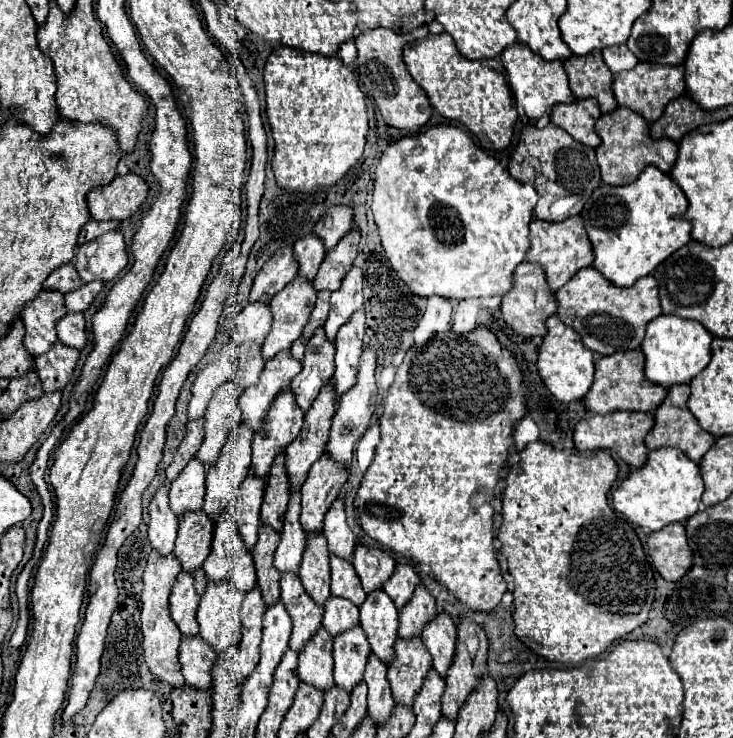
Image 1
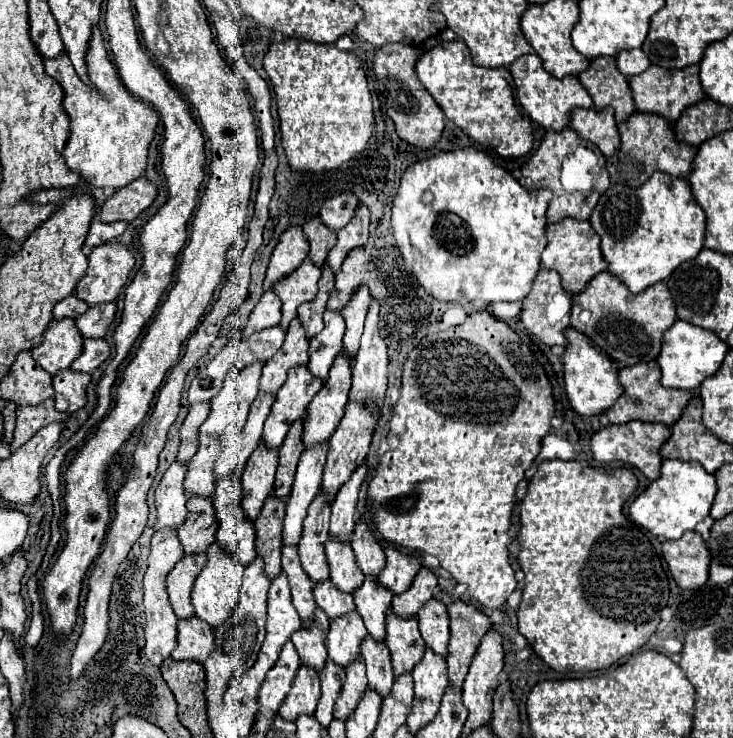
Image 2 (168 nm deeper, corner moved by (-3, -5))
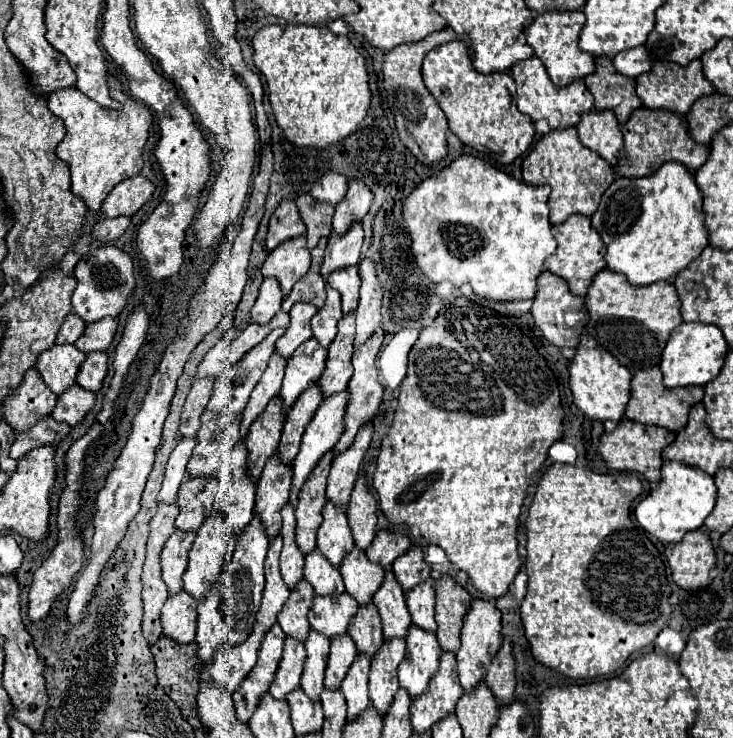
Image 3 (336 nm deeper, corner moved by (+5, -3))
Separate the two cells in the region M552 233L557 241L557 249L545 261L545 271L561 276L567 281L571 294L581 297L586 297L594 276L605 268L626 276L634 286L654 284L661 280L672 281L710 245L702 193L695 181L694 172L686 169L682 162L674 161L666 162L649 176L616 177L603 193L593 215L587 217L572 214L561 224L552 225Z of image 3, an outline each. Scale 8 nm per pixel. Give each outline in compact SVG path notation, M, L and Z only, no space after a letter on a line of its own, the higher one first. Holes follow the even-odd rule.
M666 162L654 174L640 178L616 177L605 190L597 211L590 216L593 229L599 233L606 246L606 268L627 277L630 284L642 286L661 280L672 281L689 266L703 249L709 246L701 189L697 186L694 172L682 162Z
M572 214L561 224L552 225L552 233L557 241L557 249L545 261L545 271L566 280L574 296L586 297L594 276L606 268L605 243L599 233L593 229L590 217L583 216L583 214Z

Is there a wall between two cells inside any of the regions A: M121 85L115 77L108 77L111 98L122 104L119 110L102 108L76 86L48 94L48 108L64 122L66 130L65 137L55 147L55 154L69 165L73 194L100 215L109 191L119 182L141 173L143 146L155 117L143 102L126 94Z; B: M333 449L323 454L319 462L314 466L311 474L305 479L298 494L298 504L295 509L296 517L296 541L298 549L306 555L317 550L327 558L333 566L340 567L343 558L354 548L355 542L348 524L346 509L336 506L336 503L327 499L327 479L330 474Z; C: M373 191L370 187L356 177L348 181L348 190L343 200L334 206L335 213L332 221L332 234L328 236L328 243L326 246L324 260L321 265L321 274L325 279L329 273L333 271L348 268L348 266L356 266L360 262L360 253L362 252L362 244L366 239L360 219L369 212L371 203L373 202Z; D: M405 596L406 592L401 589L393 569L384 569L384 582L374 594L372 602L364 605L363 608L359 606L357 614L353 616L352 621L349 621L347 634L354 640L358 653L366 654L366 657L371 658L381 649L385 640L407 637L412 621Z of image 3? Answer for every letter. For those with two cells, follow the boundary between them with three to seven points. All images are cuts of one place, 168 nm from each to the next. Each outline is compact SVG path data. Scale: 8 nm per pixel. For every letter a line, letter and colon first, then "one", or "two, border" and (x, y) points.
A: one
B: two, border (327, 499), (322, 507), (321, 522), (316, 529), (316, 548)
C: two, border (359, 221), (356, 220), (341, 234), (333, 232)
D: two, border (372, 601), (372, 604), (377, 609), (382, 635), (385, 639)

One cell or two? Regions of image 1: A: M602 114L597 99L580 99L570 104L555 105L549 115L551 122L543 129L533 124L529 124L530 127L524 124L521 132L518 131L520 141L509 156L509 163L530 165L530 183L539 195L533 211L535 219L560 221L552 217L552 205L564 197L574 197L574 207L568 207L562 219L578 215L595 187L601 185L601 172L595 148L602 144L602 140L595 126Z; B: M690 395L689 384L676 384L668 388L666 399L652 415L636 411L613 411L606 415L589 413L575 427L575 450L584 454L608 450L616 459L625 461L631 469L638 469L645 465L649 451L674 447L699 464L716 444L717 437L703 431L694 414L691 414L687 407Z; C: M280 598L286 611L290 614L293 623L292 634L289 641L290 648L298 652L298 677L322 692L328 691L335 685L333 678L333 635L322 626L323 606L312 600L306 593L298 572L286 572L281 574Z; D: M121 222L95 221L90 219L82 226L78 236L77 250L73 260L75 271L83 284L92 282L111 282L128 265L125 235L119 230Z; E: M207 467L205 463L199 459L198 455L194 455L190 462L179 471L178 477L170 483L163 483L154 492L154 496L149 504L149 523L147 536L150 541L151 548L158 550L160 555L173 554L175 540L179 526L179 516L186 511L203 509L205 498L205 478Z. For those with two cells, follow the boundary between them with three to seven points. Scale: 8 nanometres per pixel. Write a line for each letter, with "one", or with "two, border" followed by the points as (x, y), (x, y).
A: two, border (551, 122), (563, 128), (575, 140), (594, 148)
B: two, border (652, 414), (653, 426), (644, 438), (644, 444), (649, 450)
C: two, border (321, 626), (309, 637), (298, 652)
D: two, border (118, 230), (109, 230), (77, 246)
E: two, border (168, 483), (168, 504), (178, 516)

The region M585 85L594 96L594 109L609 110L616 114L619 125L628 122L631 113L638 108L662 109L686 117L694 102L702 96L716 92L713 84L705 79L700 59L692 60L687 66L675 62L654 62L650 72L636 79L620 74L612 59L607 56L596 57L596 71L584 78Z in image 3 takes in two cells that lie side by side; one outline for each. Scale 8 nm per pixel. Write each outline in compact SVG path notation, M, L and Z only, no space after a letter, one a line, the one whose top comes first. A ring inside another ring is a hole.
M607 56L596 57L596 71L584 81L594 96L594 109L614 112L619 125L628 122L634 110L642 108L636 94L636 79L620 74Z
M700 59L692 60L687 66L680 66L675 62L654 62L650 72L636 78L636 94L642 102L642 107L668 110L684 117L698 98L715 92L713 84L705 79Z

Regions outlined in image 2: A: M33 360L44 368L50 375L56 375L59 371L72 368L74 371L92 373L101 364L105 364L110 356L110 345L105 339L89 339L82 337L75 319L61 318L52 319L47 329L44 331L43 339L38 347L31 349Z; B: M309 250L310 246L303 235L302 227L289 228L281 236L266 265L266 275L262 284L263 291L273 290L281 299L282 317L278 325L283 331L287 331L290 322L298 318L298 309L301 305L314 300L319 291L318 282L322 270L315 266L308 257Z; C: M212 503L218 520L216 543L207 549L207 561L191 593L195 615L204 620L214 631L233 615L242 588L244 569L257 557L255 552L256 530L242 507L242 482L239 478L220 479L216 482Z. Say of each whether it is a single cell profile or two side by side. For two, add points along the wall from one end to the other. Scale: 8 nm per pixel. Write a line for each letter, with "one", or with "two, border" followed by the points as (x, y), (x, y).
A: two, border (82, 337), (81, 351), (70, 364), (70, 367)
B: two, border (308, 257), (289, 275), (280, 279), (272, 289)
C: two, border (215, 543), (223, 550), (228, 551), (244, 568)

